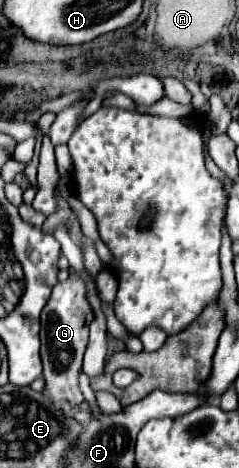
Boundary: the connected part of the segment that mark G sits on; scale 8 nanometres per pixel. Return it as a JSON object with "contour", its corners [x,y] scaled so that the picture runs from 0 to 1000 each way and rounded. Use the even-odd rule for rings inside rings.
{"contour":[[[285,573],[293,590],[276,603],[243,603],[209,628],[209,645],[176,662],[176,774],[184,774],[184,812],[192,833],[218,850],[218,859],[285,855],[293,863],[343,863],[351,846],[335,838],[326,803],[343,791],[343,761],[368,735],[368,697],[393,684],[393,667],[377,658],[377,645],[360,637],[360,611],[343,590]]]}

